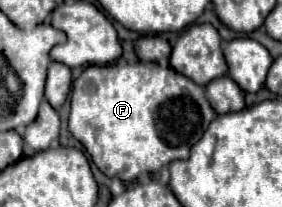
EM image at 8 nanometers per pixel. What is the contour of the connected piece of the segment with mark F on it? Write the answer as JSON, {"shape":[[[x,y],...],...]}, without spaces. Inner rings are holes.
{"shape":[[[154,62],[88,66],[88,68],[80,74],[80,78],[74,82],[74,86],[72,86],[70,104],[72,104],[72,108],[70,108],[70,122],[68,122],[70,134],[84,144],[84,148],[86,148],[88,154],[92,156],[92,162],[98,166],[98,170],[100,170],[102,174],[106,174],[108,178],[118,176],[118,178],[124,180],[124,182],[132,182],[132,180],[136,180],[140,174],[154,174],[154,172],[158,172],[162,166],[170,164],[172,160],[186,160],[188,154],[190,154],[190,148],[198,142],[198,138],[206,132],[208,124],[210,124],[210,122],[214,120],[214,116],[216,116],[216,112],[210,108],[210,104],[208,104],[208,100],[206,100],[206,94],[204,94],[204,88],[202,88],[202,86],[198,86],[198,84],[192,82],[190,78],[178,74],[176,70],[172,70],[172,68],[162,68],[162,66],[154,64]]]}

